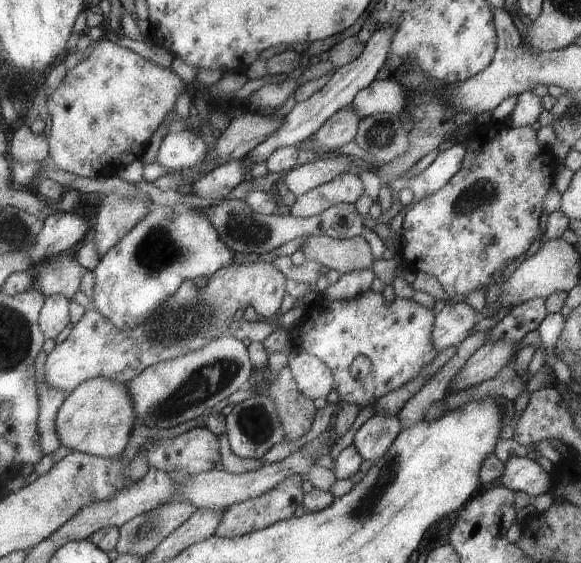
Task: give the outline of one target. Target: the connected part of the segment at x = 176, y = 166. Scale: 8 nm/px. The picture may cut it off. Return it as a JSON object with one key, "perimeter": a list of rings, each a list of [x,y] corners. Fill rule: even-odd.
{"perimeter":[[[175,127],[161,140],[155,162],[163,169],[183,171],[197,165],[205,153],[207,147],[193,129],[183,131]]]}

